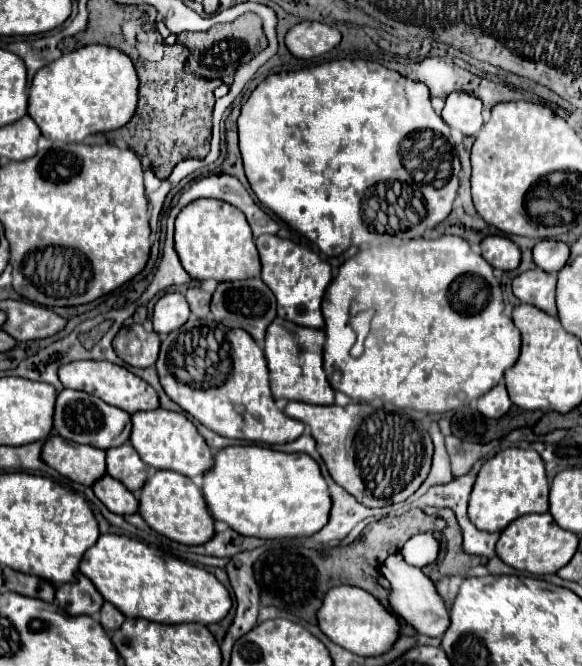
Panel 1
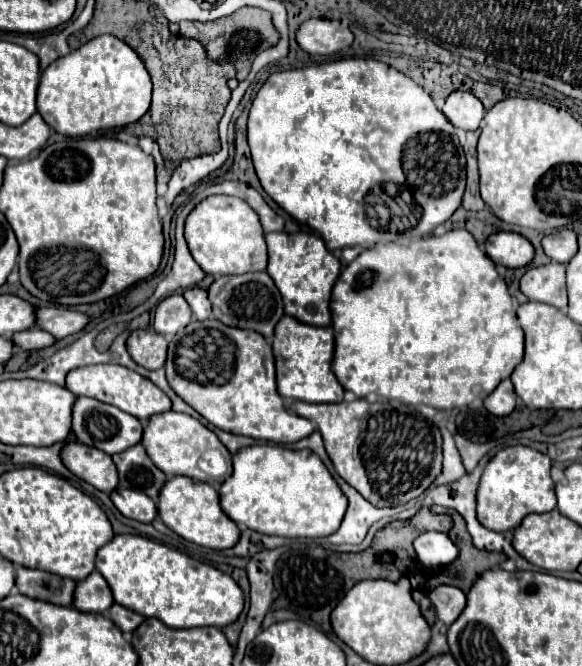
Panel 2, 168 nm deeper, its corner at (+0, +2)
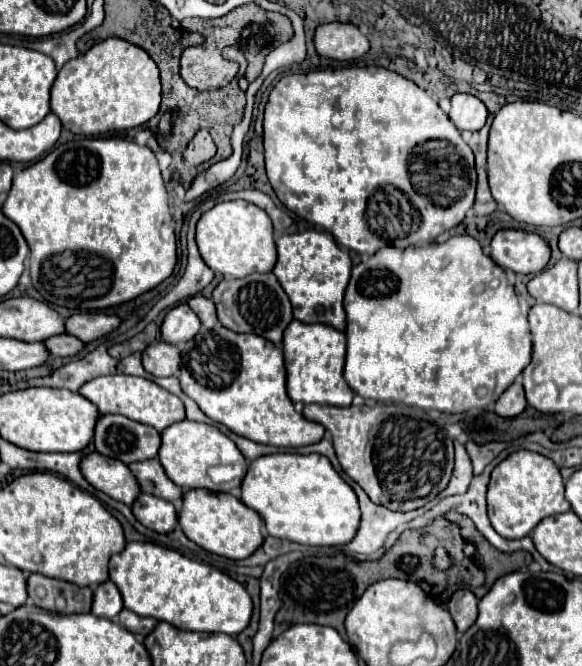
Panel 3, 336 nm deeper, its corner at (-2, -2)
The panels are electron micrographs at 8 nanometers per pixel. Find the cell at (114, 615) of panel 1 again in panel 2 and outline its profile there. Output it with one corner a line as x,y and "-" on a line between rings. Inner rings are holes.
114,604
114,606
106,612
106,616
108,616
124,634
132,634
132,632
136,630
136,626
140,626
140,622
144,620
144,616
132,612
132,610
124,608
124,606
118,606
118,604

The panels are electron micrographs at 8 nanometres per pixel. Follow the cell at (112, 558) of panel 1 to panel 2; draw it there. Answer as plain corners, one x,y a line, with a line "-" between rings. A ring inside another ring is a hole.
132,534
114,536
112,542
108,542
98,550
96,570
106,578
106,582
114,592
114,600
120,606
126,606
146,618
148,616
158,618
170,628
196,628
196,626
224,628
234,620
238,620
240,612
244,610
244,594
228,574
220,572
213,565
194,560
173,547
150,540
146,536
132,536

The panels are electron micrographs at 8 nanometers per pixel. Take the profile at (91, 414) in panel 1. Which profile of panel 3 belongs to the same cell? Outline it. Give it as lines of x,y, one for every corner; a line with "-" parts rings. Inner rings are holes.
102,414
98,416
92,442
96,452
130,464
154,458
160,448
160,434
158,430
138,424
126,416

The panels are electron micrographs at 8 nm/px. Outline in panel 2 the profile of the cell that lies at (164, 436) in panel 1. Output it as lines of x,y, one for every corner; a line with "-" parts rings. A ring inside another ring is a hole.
174,410
170,412
164,412
164,414
156,414
148,420
148,426
144,428
144,438
142,438
142,444
150,456
150,460
166,474
166,476
188,476
192,480
202,480
202,482
208,482
210,476
204,474
200,468
198,468
198,460
200,456
210,450
210,448
216,448
220,450
226,458
228,458
228,450
224,448
224,444
218,440
218,436
206,428
200,420
192,418
192,416
186,416
186,414
178,414

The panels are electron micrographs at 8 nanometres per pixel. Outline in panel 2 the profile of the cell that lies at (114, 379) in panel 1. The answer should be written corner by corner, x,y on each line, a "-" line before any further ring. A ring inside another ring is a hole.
94,364
94,366
76,368
66,376
66,388
76,396
88,396
104,404
112,404
136,416
142,424
146,424
150,416
168,412
172,408
172,400
158,386
154,386
148,378
140,376
134,370
128,370
124,366
114,366
114,364

